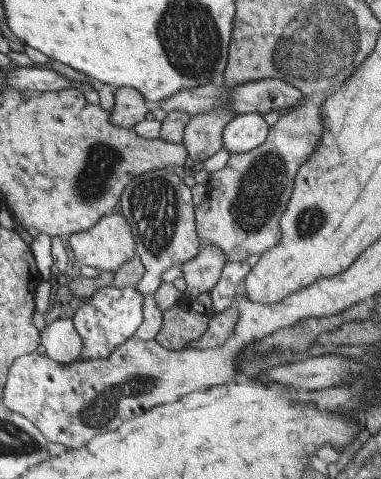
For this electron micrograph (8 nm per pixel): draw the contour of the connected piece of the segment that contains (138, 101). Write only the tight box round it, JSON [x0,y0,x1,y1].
[111,87,152,128]

